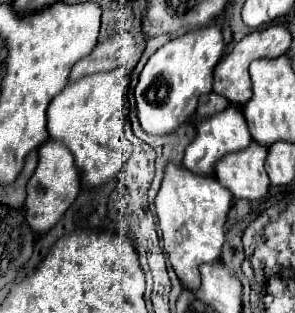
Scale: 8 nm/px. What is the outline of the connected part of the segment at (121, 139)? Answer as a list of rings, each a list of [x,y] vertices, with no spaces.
[[[122,70],[100,72],[68,82],[66,88],[48,106],[48,132],[50,138],[60,140],[76,160],[82,176],[82,186],[96,190],[110,182],[126,164],[130,156],[130,140],[124,132],[124,106],[126,106],[128,78]]]

